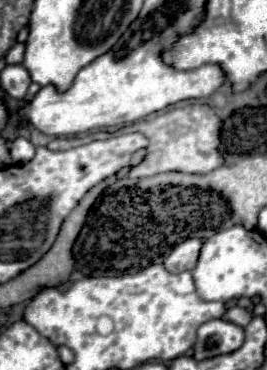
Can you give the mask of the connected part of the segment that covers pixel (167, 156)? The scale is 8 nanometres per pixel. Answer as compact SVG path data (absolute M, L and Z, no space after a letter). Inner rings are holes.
M199 103L169 109L151 121L139 121L139 123L127 125L125 129L121 129L121 133L137 131L137 133L143 133L149 141L143 161L131 167L129 177L139 179L139 177L151 177L151 175L167 173L167 171L209 173L217 169L223 163L223 157L219 155L219 149L217 149L219 127L221 127L221 119L213 113L213 109L207 105L199 105Z

